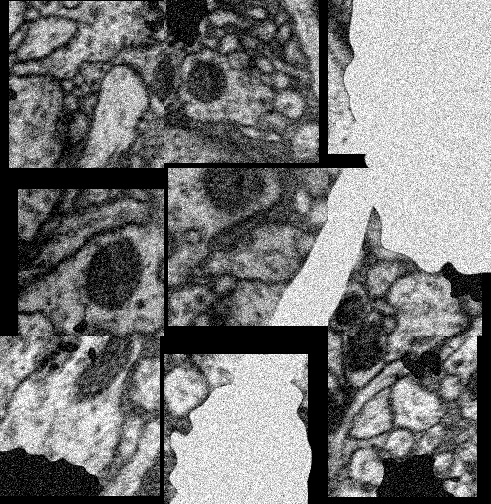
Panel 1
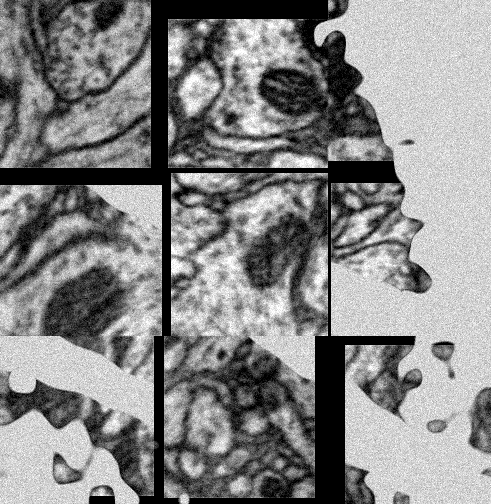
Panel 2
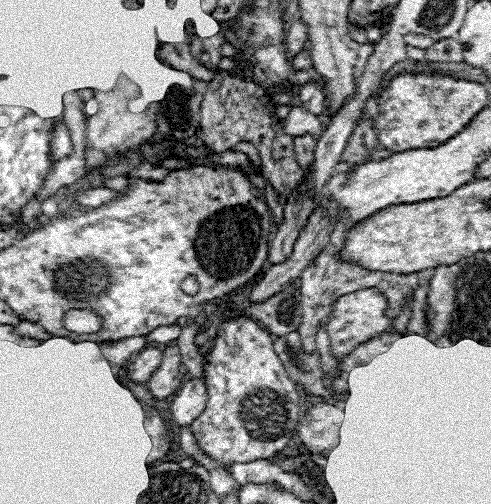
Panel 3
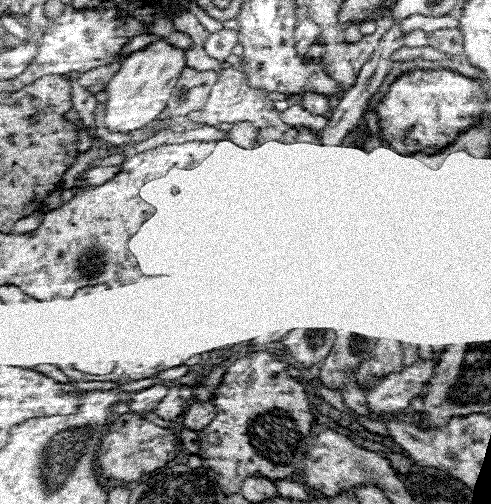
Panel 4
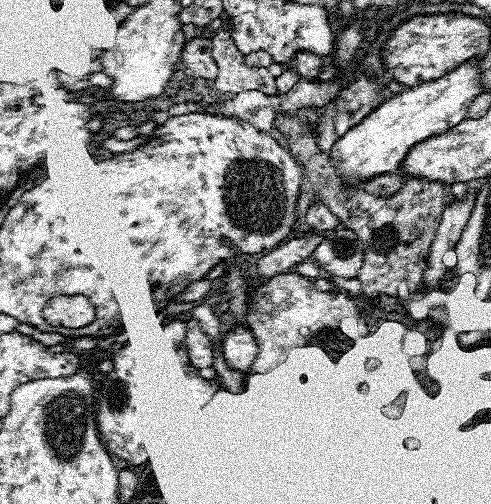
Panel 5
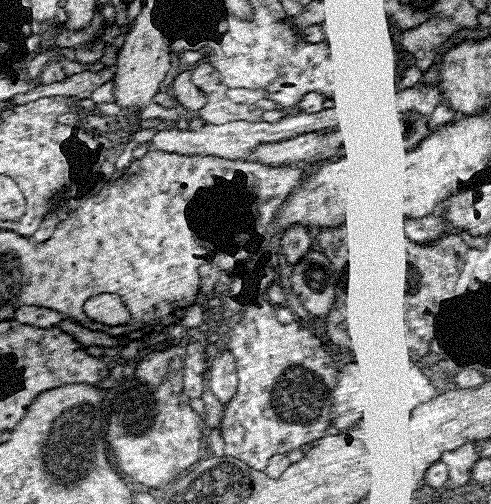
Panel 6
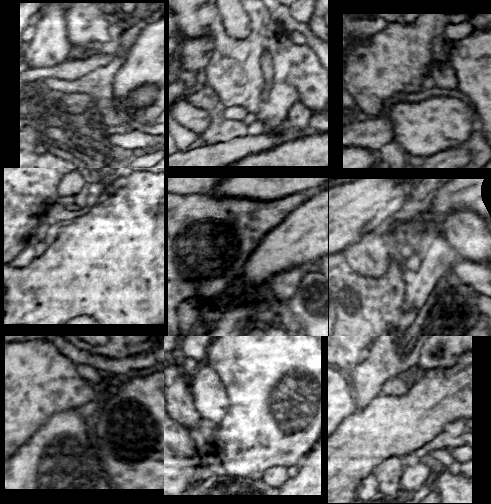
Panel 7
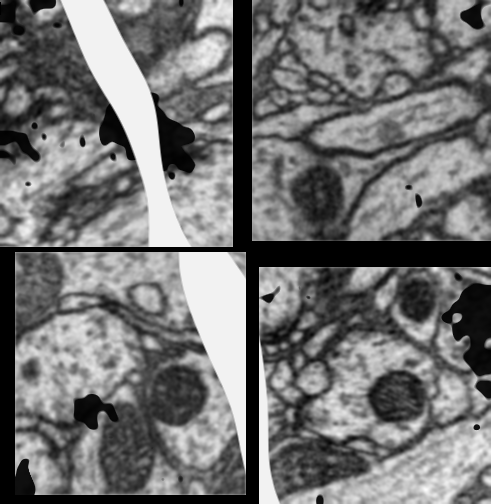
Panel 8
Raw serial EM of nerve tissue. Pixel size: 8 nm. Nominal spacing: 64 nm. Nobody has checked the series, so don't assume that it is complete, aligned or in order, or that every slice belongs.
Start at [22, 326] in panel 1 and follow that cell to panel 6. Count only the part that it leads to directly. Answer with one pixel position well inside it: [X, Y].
[38, 317]

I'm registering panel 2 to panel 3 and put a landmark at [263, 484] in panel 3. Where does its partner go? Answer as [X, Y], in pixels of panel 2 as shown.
[306, 158]

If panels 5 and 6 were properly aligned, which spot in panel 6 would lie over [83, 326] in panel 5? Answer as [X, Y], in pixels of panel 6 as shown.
[116, 325]

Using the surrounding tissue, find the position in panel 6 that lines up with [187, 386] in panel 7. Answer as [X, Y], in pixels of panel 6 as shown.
[208, 361]

